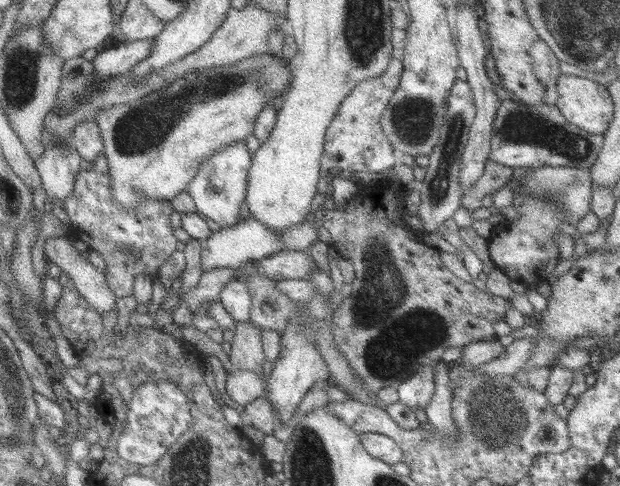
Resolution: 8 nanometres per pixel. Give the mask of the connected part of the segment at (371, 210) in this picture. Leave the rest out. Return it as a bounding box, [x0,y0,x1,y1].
[319,173,509,392]

